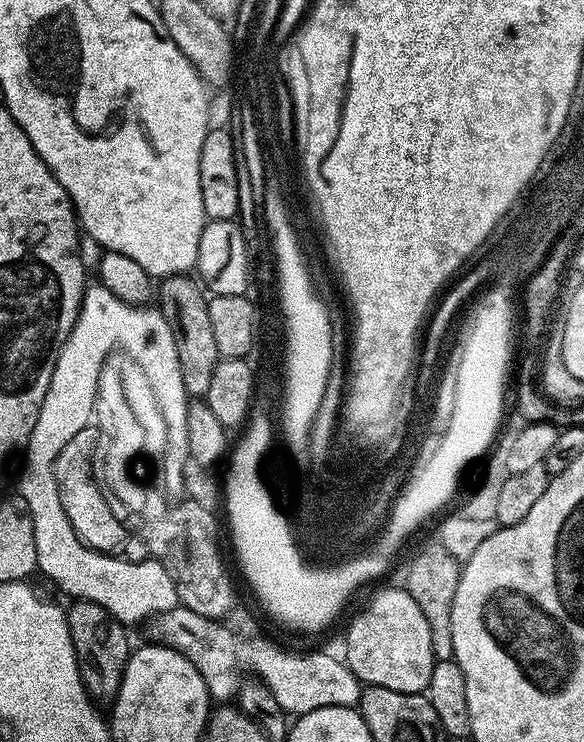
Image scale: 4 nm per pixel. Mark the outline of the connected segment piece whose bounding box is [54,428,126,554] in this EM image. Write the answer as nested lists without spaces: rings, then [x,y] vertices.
[[[84,428],[60,452],[54,466],[54,478],[58,486],[58,498],[62,498],[62,510],[66,510],[66,518],[70,526],[78,534],[78,538],[86,545],[87,548],[93,548],[95,552],[105,554],[115,553],[116,548],[124,544],[126,537],[126,525],[119,516],[116,516],[105,499],[101,499],[101,491],[98,490],[98,482],[94,478],[94,457],[89,451],[94,445],[94,432]]]

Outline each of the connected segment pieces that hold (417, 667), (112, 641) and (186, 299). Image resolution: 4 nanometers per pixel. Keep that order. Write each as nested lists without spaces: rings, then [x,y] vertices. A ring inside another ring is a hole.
[[[379,588],[372,601],[353,618],[344,636],[343,659],[361,685],[423,693],[437,661],[430,642],[430,625],[407,588]]]
[[[89,600],[71,601],[67,605],[70,638],[74,642],[74,654],[78,658],[78,670],[82,674],[82,682],[93,701],[112,702],[122,682],[123,670],[130,653],[125,625],[108,613],[98,602]]]
[[[191,275],[170,276],[161,279],[158,284],[158,307],[178,346],[178,366],[182,370],[182,386],[189,397],[204,398],[214,374],[215,366],[222,359],[214,342],[214,330],[210,327],[210,310],[203,287]]]

